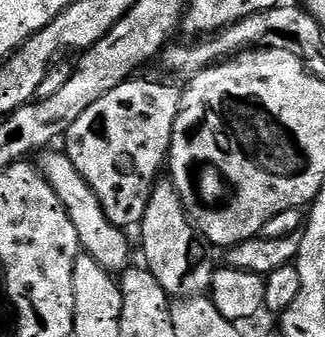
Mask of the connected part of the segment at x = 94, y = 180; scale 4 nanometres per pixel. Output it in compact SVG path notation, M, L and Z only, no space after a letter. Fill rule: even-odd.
M124 81L115 91L107 91L99 103L91 103L75 123L71 123L67 134L67 152L71 163L75 163L75 171L87 179L87 183L95 191L107 219L118 229L126 231L131 227L140 226L147 205L153 195L163 170L167 165L171 139L173 138L173 124L179 115L182 90L173 85L164 85L161 81Z

